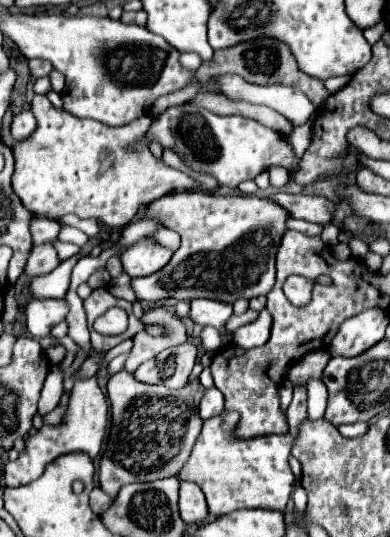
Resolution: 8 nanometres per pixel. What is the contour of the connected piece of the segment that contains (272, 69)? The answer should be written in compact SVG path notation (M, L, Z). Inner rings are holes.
M253 39L253 41L247 41L247 43L239 43L235 47L229 47L229 49L221 49L221 51L215 51L215 57L209 63L203 63L193 81L187 83L183 89L175 91L175 93L169 93L169 95L158 98L154 104L149 108L148 115L150 117L160 115L165 109L171 107L171 105L181 105L181 103L187 103L191 101L199 91L201 91L201 85L203 81L209 81L209 77L213 75L221 75L221 73L237 73L241 75L247 83L255 83L259 85L259 81L263 83L279 83L279 85L285 85L285 87L295 87L299 91L303 91L309 100L317 107L321 107L327 100L327 89L325 89L324 82L315 79L315 77L309 77L305 75L303 71L299 71L297 67L297 61L295 57L291 55L291 51L287 49L285 43L281 41L275 41L275 39Z

